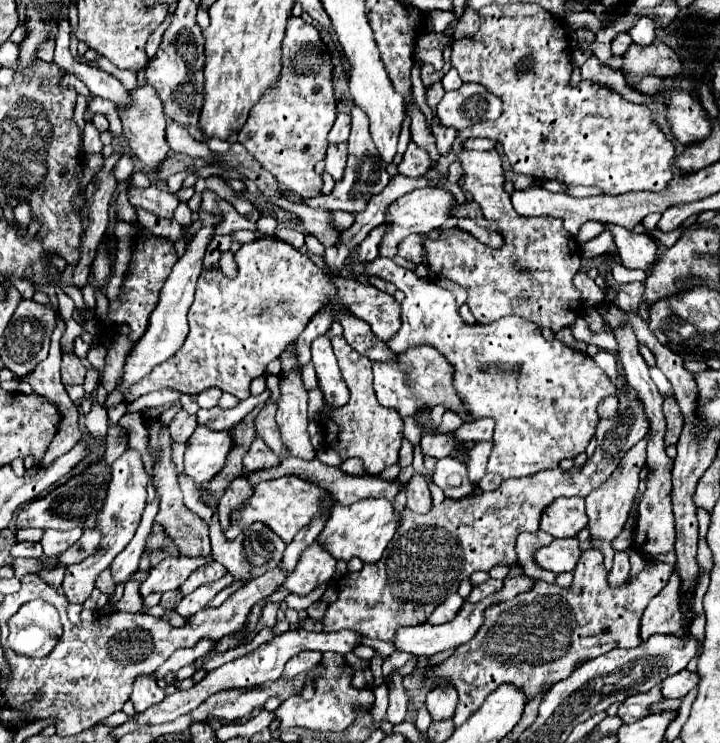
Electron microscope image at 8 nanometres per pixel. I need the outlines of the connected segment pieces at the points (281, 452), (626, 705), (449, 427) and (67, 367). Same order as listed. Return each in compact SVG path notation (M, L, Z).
M270 402L270 404L266 404L258 412L258 416L254 420L254 428L256 428L256 436L262 438L280 458L284 458L286 456L286 450L284 450L284 446L280 442L280 432L278 432L278 426L276 426L274 416L276 416L276 404Z
M660 684L654 686L650 692L646 694L634 694L630 696L626 702L622 702L620 710L618 710L618 716L622 718L622 722L632 722L632 720L638 720L638 718L644 718L648 716L648 708L652 702L658 702L662 700L662 692L660 692Z
M450 410L446 411L442 416L442 422L438 427L438 431L441 433L446 433L456 430L463 424L462 419L458 414Z
M64 354L62 356L62 382L66 386L72 386L72 384L84 384L84 372L86 368L82 366L80 358L76 354Z

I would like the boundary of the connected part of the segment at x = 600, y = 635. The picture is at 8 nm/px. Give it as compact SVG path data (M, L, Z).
M582 550L572 588L562 590L556 584L536 580L530 592L490 606L478 634L462 644L446 662L436 666L428 682L432 682L432 678L444 678L458 690L458 705L453 716L456 727L464 724L500 684L514 684L532 700L538 692L570 676L580 658L592 660L614 648L634 648L640 642L642 612L666 586L672 570L668 564L652 566L622 588L610 588L602 552Z

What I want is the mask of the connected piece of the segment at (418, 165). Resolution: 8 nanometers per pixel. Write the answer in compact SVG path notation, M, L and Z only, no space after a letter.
M410 142L410 144L408 144L408 150L406 150L406 154L404 154L404 160L402 160L402 164L398 166L400 174L410 176L410 178L416 178L416 176L426 174L428 168L430 168L430 158L428 158L428 154L426 154L422 148L418 148L414 142Z

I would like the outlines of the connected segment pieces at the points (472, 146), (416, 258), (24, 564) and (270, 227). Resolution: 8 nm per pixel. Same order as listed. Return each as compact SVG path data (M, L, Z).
M472 138L472 140L464 141L464 148L468 148L468 150L482 150L482 152L486 152L486 150L494 150L497 142L494 140L476 140L476 138Z
M410 234L408 238L404 238L398 246L398 254L414 264L420 264L422 262L422 236L418 234Z
M14 558L12 568L14 568L14 576L22 578L24 574L32 574L40 570L40 562L36 558Z
M262 216L258 222L258 230L268 234L268 236L274 236L276 234L276 220L272 216Z

